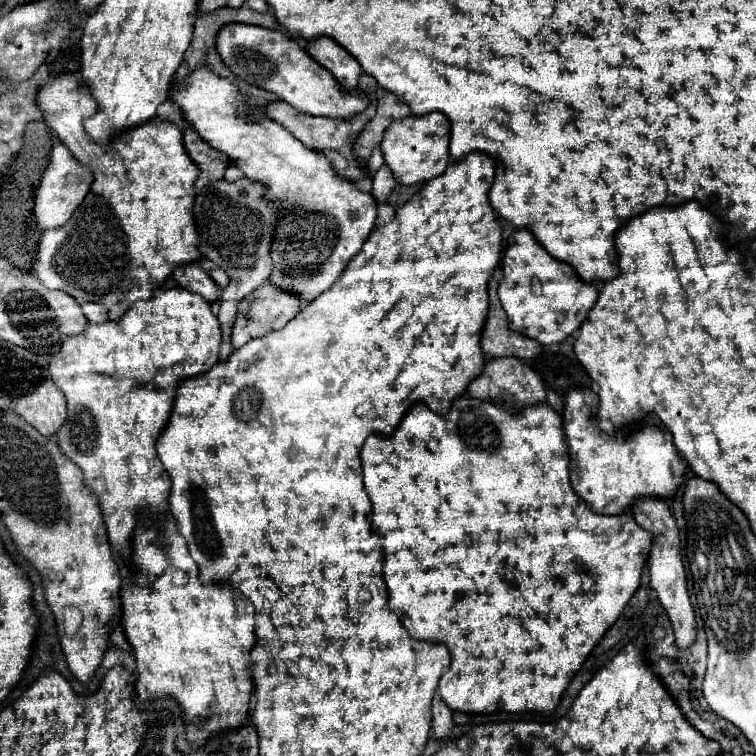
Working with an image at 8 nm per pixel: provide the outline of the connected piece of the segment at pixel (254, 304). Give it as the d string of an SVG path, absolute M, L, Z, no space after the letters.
M271 282L261 284L247 298L243 298L239 302L239 306L237 306L237 318L235 318L235 324L231 328L231 346L233 348L241 348L249 340L253 340L255 336L263 336L263 334L267 334L271 330L283 328L291 318L295 318L295 314L303 308L303 304L305 302L295 292L281 290L275 284L271 284Z

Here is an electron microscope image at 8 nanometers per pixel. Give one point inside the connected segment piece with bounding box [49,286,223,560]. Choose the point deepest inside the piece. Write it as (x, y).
(119, 378)

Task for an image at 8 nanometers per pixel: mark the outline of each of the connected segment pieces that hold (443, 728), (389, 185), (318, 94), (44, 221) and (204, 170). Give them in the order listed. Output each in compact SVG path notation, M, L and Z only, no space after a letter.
M435 694L435 698L433 698L433 728L431 728L431 736L433 738L447 738L451 728L453 728L453 712L441 700L441 696Z
M379 168L379 172L373 178L373 198L381 204L387 204L387 198L391 194L391 190L395 188L395 178L391 176L391 172L387 172L387 168Z
M225 24L219 28L215 48L229 70L251 86L259 86L291 104L295 110L327 118L351 118L367 106L367 98L359 92L345 90L331 72L319 66L299 44L283 32L253 26L253 24Z
M55 138L53 148L49 152L49 166L43 172L43 178L39 182L35 202L33 202L33 218L31 218L33 228L37 232L45 232L47 228L61 228L71 218L75 208L83 202L83 198L87 196L91 182L93 182L91 170L79 164L71 156L71 150L59 138Z
M185 128L183 130L183 142L185 142L185 150L189 154L189 158L197 164L197 168L201 170L199 178L195 180L195 190L205 188L209 182L221 180L227 166L231 164L229 158L225 154L221 154L219 150L211 148L195 128Z

